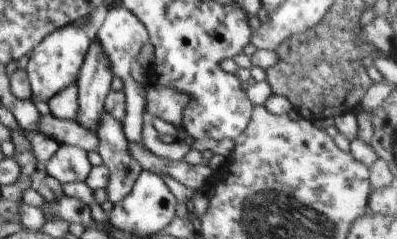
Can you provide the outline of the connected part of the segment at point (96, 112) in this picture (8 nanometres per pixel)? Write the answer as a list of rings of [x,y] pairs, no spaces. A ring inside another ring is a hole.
[[[92,39],[77,82],[79,88],[79,111],[76,122],[84,128],[95,131],[105,111],[105,98],[111,91],[110,82],[114,74],[101,44]]]

